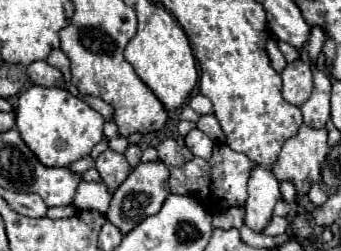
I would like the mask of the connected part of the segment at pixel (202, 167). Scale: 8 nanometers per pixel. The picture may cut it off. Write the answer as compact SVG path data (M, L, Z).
M217 145L213 149L213 155L209 161L195 157L193 161L187 161L183 167L169 167L171 177L169 177L169 185L171 185L171 193L179 193L179 195L195 195L201 197L205 205L209 205L211 209L219 209L219 212L229 209L229 207L237 207L243 205L247 199L247 179L249 179L249 171L253 167L253 161L243 155L233 151L229 145Z

